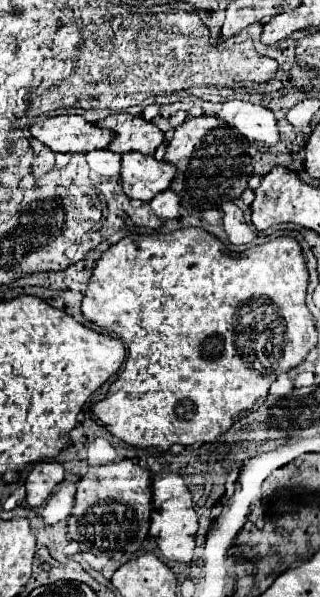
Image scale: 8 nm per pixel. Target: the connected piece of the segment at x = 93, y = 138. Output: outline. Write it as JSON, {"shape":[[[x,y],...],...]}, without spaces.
{"shape":[[[54,116],[30,126],[32,138],[46,144],[52,152],[90,152],[106,148],[114,132],[86,122],[82,116]]]}

